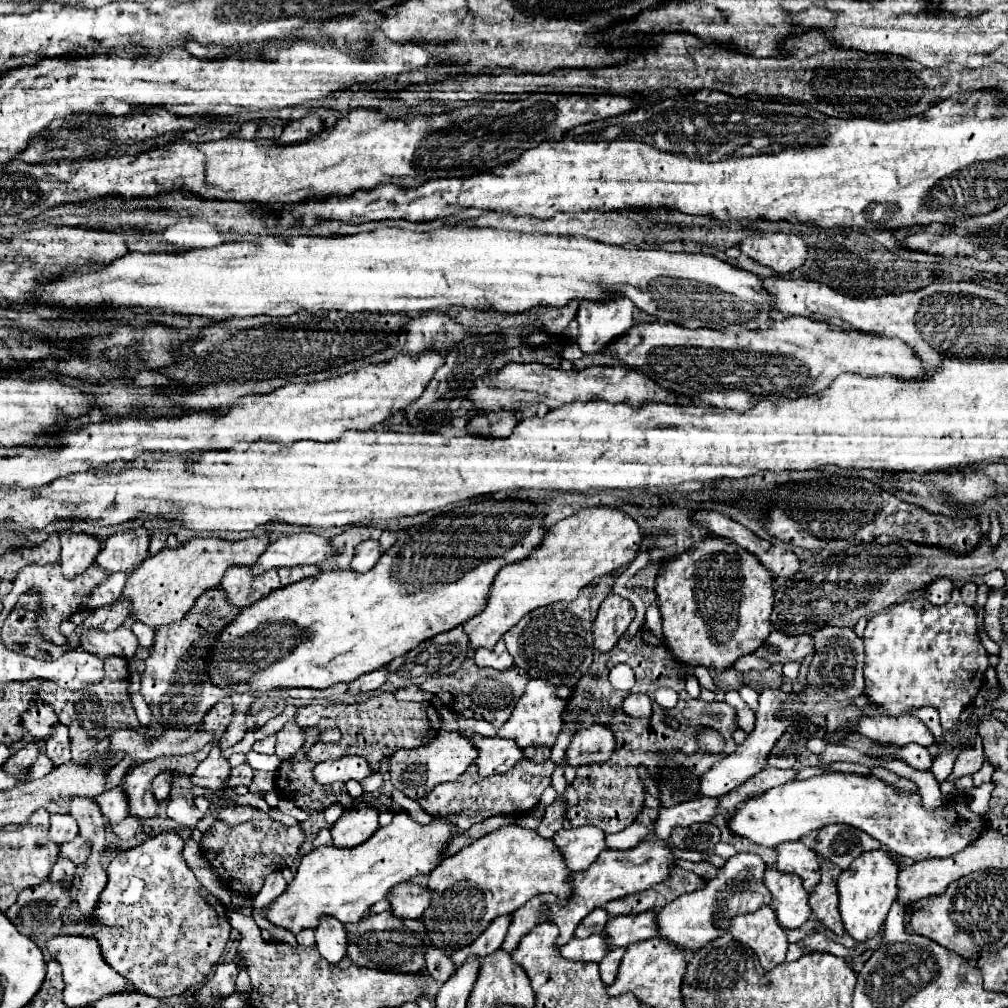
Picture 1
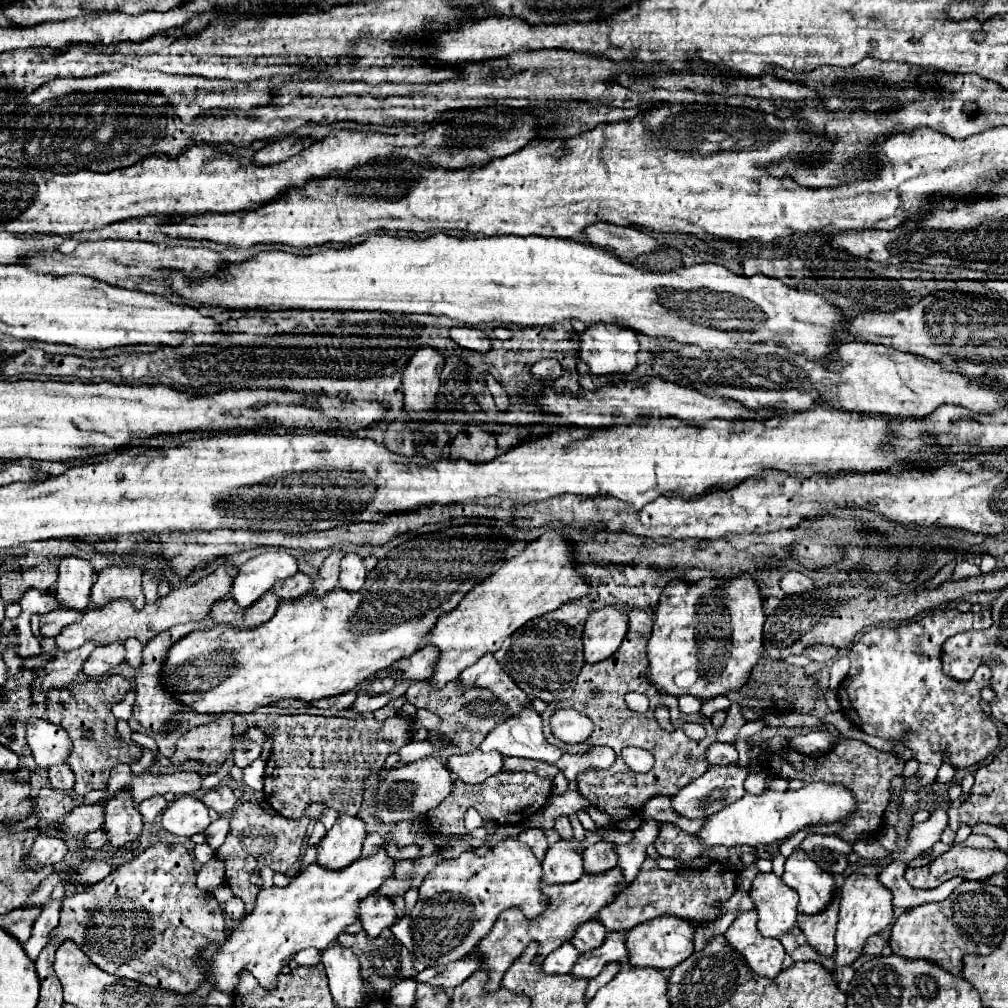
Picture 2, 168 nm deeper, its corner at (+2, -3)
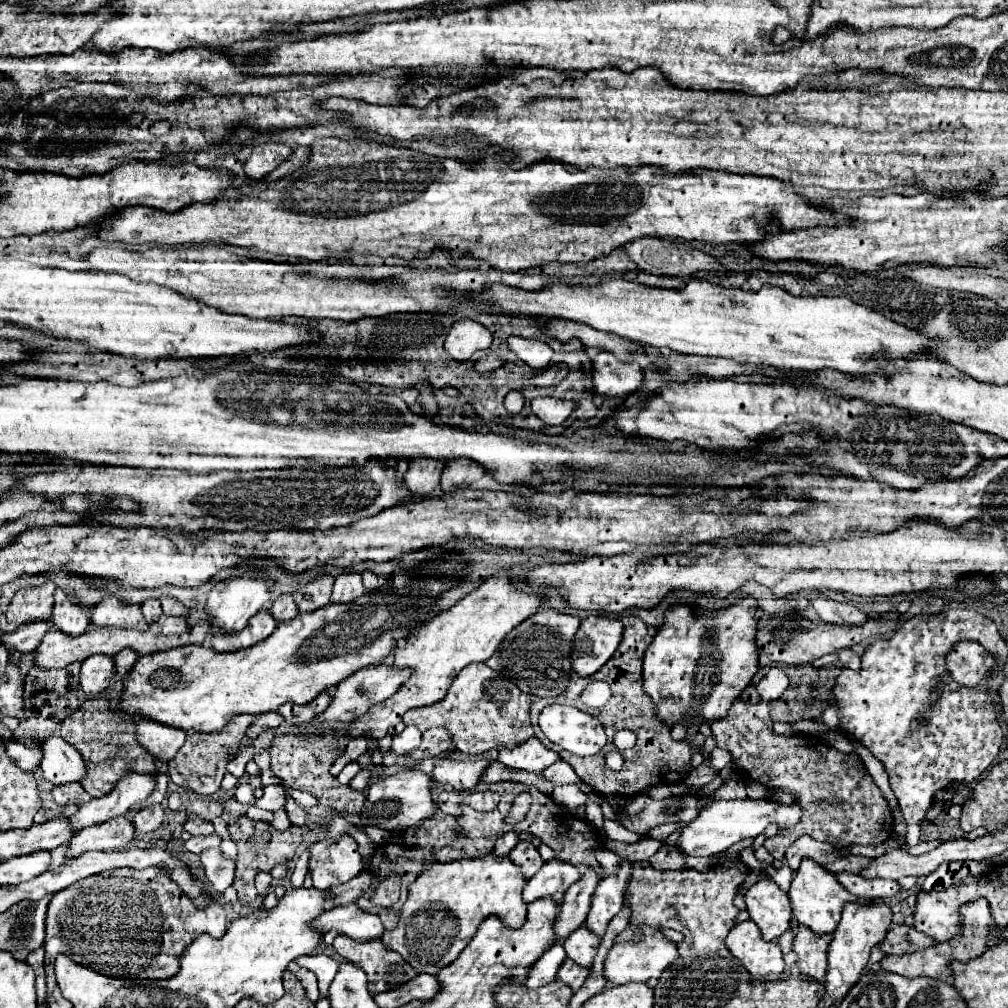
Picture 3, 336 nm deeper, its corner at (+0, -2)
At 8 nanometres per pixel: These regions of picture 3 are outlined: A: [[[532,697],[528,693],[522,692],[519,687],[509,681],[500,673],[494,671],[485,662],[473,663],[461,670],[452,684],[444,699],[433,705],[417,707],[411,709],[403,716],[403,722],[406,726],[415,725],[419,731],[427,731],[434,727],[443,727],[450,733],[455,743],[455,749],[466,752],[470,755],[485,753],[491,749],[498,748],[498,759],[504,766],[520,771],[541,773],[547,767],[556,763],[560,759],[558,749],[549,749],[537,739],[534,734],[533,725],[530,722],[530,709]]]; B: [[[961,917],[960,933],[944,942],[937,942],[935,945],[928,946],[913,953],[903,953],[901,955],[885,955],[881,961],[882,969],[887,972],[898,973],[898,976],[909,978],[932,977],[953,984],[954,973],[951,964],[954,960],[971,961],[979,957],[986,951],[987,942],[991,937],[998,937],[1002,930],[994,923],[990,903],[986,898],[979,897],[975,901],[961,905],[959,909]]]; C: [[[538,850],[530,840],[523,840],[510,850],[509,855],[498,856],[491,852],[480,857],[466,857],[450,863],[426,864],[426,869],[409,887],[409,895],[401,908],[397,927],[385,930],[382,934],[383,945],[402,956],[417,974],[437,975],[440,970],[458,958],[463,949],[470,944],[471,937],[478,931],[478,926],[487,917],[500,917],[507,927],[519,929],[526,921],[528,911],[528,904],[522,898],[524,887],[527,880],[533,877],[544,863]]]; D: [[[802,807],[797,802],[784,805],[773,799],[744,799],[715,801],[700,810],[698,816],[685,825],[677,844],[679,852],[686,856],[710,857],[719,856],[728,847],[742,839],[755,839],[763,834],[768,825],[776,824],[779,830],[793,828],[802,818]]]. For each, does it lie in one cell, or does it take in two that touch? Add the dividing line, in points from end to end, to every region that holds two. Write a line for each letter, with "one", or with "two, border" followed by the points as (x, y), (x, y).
A: two, border (533, 736), (512, 747), (501, 745), (498, 748)
B: one
C: two, border (508, 856), (521, 868), (521, 873), (526, 880)
D: one

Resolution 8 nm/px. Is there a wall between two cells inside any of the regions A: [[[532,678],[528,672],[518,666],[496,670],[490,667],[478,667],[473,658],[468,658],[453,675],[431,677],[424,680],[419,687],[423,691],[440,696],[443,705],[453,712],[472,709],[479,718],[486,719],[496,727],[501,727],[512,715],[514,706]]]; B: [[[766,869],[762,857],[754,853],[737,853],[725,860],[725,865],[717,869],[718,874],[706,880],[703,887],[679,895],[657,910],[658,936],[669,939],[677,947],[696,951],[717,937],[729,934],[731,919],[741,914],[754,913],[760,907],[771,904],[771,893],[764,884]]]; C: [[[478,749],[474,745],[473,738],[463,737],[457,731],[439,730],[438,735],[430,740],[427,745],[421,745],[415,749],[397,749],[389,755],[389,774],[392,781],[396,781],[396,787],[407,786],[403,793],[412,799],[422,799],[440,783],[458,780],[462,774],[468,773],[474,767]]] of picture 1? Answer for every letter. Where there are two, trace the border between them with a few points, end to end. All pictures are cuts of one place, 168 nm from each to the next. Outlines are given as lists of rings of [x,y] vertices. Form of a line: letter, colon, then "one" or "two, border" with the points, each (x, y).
A: one
B: one
C: one

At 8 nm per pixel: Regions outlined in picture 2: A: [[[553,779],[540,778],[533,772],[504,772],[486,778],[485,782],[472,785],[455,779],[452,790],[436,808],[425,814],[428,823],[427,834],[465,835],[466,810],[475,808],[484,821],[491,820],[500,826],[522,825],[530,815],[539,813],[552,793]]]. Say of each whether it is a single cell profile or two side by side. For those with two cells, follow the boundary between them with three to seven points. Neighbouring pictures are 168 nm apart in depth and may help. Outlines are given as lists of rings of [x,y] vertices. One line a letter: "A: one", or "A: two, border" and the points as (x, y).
A: one

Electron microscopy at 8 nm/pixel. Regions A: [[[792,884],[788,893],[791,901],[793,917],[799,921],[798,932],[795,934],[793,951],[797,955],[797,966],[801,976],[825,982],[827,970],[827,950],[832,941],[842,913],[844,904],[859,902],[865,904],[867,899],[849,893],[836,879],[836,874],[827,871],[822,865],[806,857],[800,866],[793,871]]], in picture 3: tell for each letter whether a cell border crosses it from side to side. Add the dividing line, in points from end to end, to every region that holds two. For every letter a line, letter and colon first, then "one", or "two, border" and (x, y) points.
A: two, border (800, 924), (804, 924), (816, 932), (832, 932)

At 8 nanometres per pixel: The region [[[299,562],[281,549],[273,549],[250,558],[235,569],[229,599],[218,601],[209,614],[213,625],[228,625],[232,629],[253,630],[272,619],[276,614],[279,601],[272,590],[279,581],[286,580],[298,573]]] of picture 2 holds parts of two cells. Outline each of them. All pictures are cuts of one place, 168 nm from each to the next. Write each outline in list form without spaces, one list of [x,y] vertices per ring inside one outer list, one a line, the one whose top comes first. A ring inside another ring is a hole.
[[[273,549],[250,558],[235,569],[229,597],[247,609],[275,589],[279,581],[298,573],[299,562],[281,549]]]
[[[272,591],[255,602],[255,605],[247,609],[240,609],[231,598],[218,601],[213,605],[209,614],[213,625],[228,625],[232,629],[253,630],[272,619],[276,614],[279,601],[274,597]]]

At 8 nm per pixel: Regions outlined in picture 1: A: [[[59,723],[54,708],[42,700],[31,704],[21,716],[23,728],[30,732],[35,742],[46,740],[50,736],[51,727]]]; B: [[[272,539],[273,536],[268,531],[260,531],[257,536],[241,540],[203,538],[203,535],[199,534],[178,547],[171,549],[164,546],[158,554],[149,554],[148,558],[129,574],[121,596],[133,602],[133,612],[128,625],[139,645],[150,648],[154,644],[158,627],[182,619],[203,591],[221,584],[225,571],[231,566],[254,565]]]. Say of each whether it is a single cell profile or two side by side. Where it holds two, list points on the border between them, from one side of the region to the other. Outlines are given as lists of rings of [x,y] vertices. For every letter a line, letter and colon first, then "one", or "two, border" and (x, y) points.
A: one
B: two, border (131, 621), (137, 619), (156, 628)

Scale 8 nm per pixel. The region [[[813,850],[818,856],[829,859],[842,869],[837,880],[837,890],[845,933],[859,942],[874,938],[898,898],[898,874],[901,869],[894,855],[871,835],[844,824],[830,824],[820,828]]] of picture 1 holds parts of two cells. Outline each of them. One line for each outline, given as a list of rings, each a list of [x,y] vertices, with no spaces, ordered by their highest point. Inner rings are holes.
[[[830,824],[817,831],[813,850],[818,856],[829,859],[838,868],[846,870],[859,855],[881,847],[877,839],[861,829],[844,824]]]
[[[883,847],[859,855],[850,867],[842,870],[837,880],[839,910],[845,933],[855,941],[863,942],[879,934],[880,927],[898,898],[899,871],[901,869],[894,855]]]

